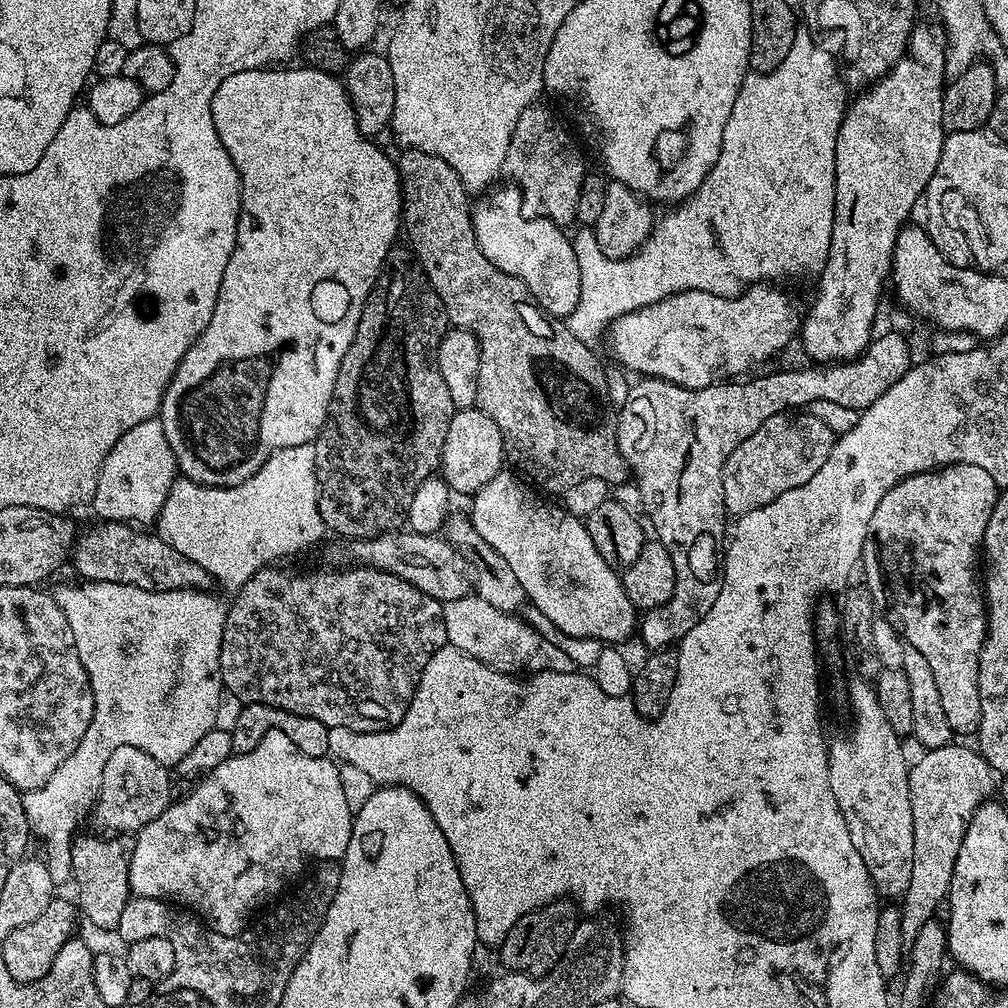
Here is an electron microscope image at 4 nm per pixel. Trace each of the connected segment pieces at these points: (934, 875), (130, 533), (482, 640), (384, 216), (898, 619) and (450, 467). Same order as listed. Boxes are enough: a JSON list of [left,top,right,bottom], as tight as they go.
[[898,742,997,946],[70,521,210,592],[444,594,578,674],[158,66,404,488],[870,462,997,738],[439,407,505,498]]

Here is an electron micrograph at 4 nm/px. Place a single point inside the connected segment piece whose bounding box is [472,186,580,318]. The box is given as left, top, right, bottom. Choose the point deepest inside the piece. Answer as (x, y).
(536, 250)

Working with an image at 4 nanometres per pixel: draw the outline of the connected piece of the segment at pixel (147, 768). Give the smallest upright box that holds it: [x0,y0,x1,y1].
[94,746,174,834]

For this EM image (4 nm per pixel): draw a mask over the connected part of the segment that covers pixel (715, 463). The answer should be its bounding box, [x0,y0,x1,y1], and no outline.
[616,339,886,650]

